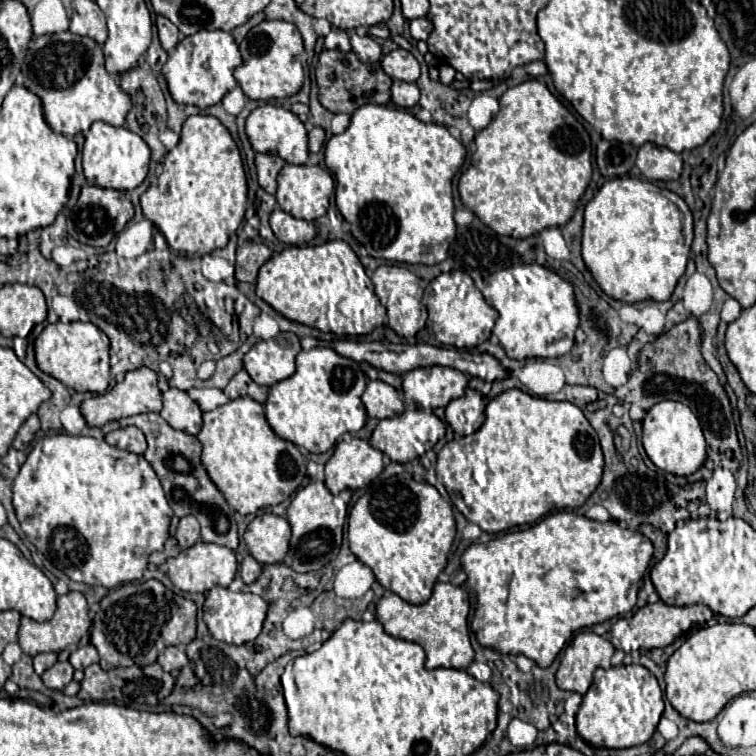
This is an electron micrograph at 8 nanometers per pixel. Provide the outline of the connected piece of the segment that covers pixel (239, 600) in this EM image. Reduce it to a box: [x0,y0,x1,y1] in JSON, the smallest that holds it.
[203,586,267,646]

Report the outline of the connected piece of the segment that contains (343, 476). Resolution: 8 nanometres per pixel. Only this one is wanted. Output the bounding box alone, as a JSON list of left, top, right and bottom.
[325,440,383,494]

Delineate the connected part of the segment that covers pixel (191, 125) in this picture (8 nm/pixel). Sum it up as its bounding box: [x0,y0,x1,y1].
[141,116,247,256]

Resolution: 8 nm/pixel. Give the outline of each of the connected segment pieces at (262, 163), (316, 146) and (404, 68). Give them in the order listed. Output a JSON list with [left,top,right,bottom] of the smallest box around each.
[[255,154,285,194],[309,126,325,154],[381,48,421,82]]

